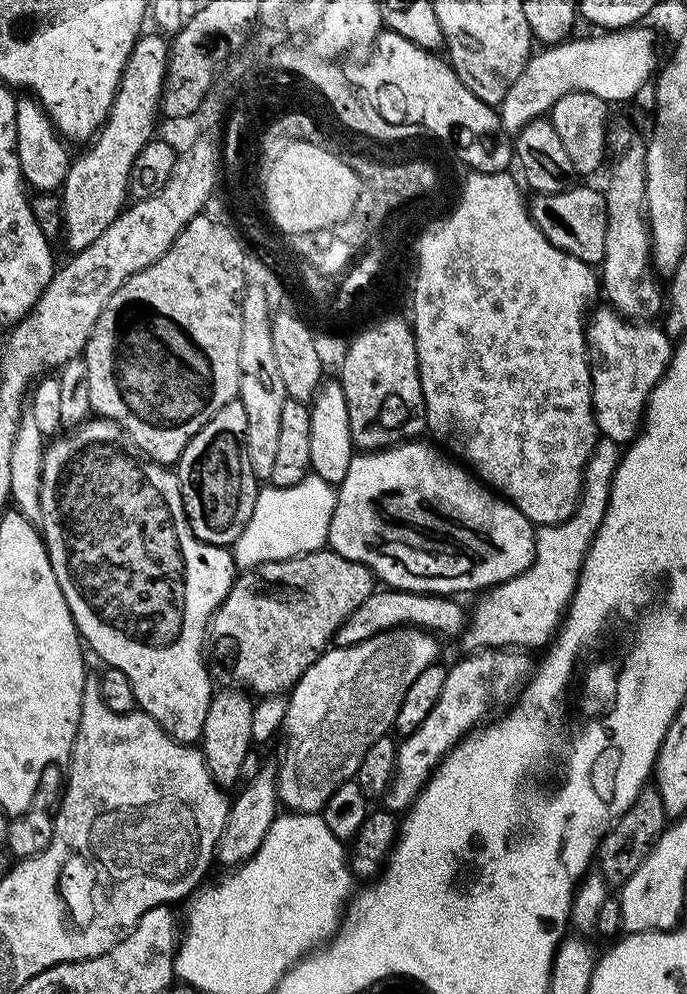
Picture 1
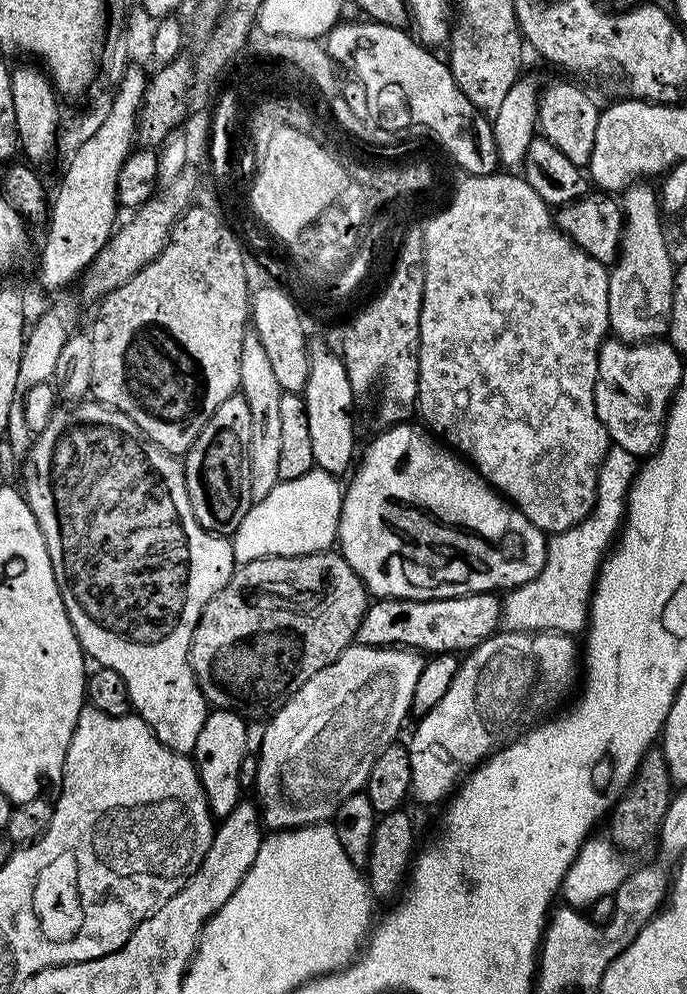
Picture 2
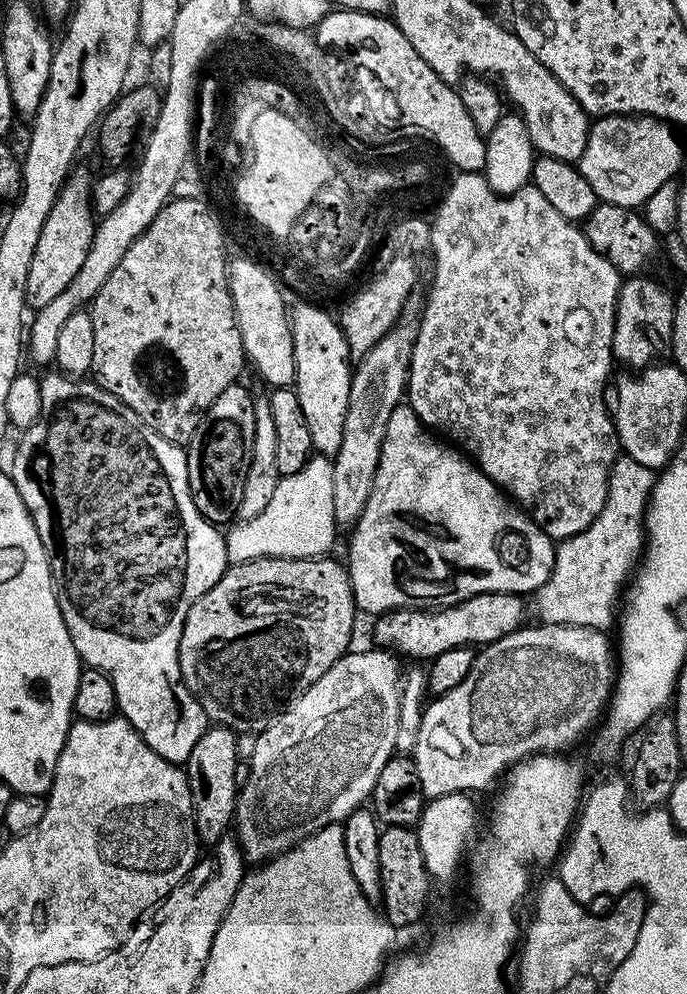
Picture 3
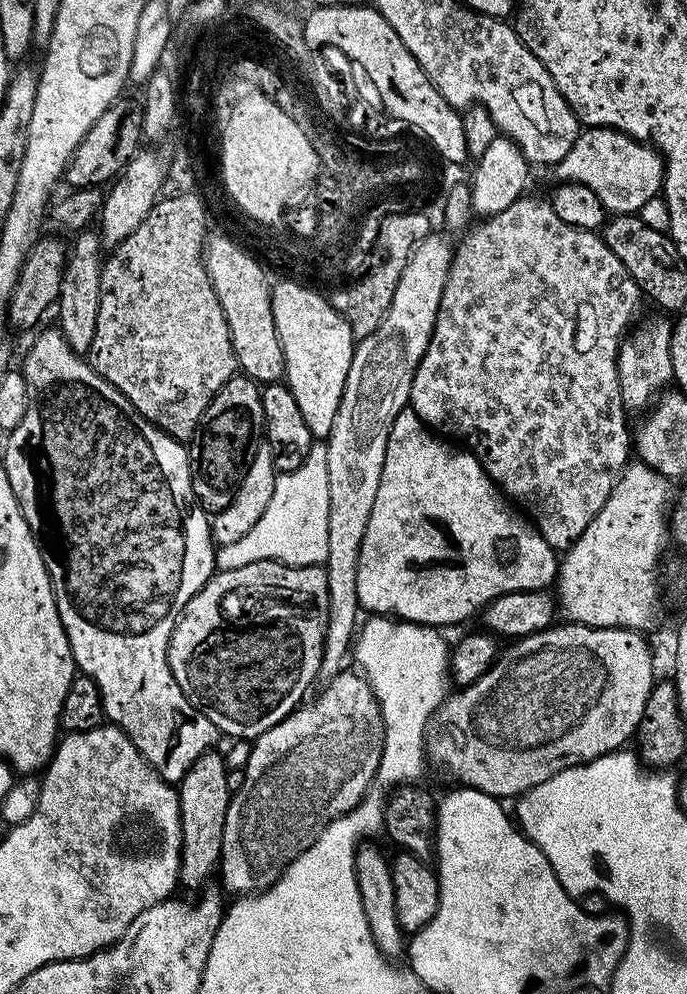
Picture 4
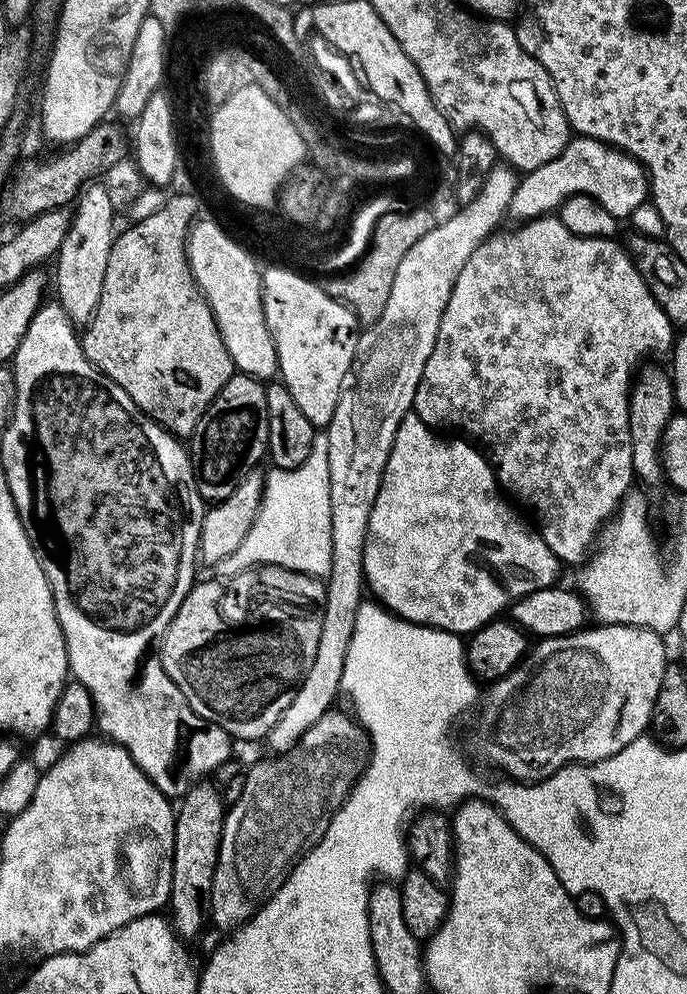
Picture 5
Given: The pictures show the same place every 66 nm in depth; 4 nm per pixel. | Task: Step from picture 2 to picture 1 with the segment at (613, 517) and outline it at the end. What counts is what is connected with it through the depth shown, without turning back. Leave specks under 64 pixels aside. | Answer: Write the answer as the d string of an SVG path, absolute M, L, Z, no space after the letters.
M601 437L597 441L592 457L588 460L584 470L584 487L581 489L580 504L576 508L575 514L564 523L541 525L536 531L536 557L533 564L514 578L496 584L495 587L487 589L477 597L478 602L474 612L472 614L471 611L469 622L460 636L460 642L466 648L465 651L473 652L486 648L502 647L532 649L541 646L542 648L551 641L552 635L559 627L563 615L568 609L568 604L572 600L585 555L588 553L589 546L601 526L602 518L605 517L613 474L616 472L621 455L621 445L618 445L616 441L605 437Z

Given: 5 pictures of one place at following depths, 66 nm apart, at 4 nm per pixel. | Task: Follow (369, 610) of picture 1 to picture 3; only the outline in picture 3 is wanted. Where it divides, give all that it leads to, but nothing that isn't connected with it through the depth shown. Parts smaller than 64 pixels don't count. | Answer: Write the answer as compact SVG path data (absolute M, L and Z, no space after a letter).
M487 592L474 594L468 600L459 600L456 604L437 607L436 612L427 612L427 607L412 606L393 608L375 617L376 625L372 628L372 636L377 640L379 647L384 650L393 650L395 653L415 658L420 652L433 652L434 655L446 654L446 650L467 648L469 646L483 646L492 644L498 638L506 638L506 634L514 634L519 628L525 627L523 595L515 592Z

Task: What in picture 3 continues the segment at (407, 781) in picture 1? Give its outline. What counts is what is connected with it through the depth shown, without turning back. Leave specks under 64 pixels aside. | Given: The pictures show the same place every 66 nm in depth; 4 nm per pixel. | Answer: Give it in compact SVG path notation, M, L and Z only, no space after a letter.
M540 622L536 626L519 628L506 638L483 645L475 653L470 674L454 690L427 701L410 755L428 800L455 792L477 794L483 788L491 789L512 765L529 756L563 753L575 740L587 737L601 719L614 687L614 648L608 645L605 633L580 625Z

